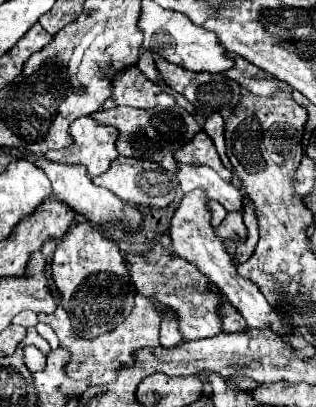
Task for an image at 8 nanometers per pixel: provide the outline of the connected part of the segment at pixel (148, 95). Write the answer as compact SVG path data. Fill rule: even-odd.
M126 67L124 71L116 71L112 77L112 97L104 103L104 109L116 105L132 105L140 109L158 109L158 107L172 107L176 101L172 95L160 91L158 85L148 81L138 67Z

